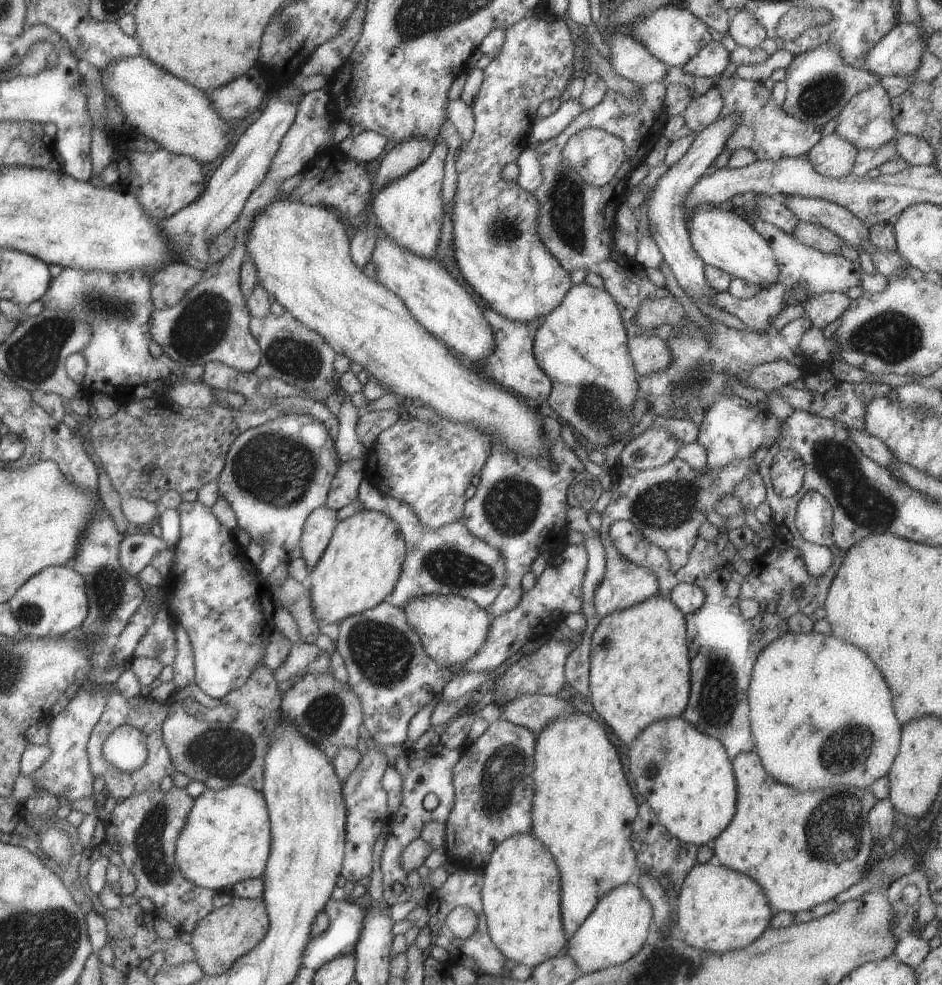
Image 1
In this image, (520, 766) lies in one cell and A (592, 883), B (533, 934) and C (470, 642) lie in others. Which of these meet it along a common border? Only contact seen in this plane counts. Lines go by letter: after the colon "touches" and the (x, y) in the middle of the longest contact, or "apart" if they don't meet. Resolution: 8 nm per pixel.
A: touches (532, 782)
B: touches (500, 841)
C: apart

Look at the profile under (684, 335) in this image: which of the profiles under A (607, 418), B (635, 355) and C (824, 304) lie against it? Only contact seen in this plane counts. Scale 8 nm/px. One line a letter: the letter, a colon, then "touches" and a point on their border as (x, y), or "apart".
A: touches (636, 386)
B: touches (662, 367)
C: touches (807, 318)

